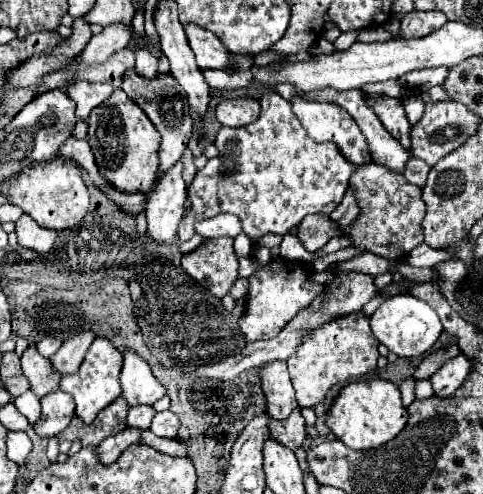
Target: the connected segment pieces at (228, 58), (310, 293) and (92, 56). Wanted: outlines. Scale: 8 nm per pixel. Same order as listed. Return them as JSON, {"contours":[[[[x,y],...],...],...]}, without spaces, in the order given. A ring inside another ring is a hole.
{"contours":[[[[185,24],[189,46],[197,58],[201,70],[229,70],[233,64],[233,54],[217,40],[209,30],[203,30],[195,24]]],[[[273,258],[267,266],[261,266],[249,278],[247,310],[245,316],[239,320],[245,342],[275,338],[285,328],[285,324],[299,312],[299,308],[309,306],[313,298],[323,292],[321,284],[313,284],[307,278],[309,270],[305,264],[293,264],[293,270],[281,270],[281,258]]],[[[111,24],[101,34],[93,36],[81,54],[81,62],[87,66],[107,62],[113,52],[129,44],[129,30],[123,24]]]]}

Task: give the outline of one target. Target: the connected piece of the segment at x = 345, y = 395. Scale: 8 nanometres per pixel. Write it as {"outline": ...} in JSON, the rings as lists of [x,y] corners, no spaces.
{"outline":[[[357,380],[349,382],[333,400],[325,414],[329,430],[349,448],[367,450],[393,440],[407,424],[407,410],[401,404],[401,392],[387,380]]]}

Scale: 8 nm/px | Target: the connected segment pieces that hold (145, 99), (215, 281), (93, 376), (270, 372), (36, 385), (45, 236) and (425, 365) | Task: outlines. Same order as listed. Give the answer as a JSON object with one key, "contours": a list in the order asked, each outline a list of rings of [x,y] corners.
{"contours":[[[[129,70],[123,86],[121,86],[127,96],[149,116],[149,120],[155,124],[155,128],[161,132],[163,142],[159,148],[159,160],[161,160],[161,172],[169,170],[183,154],[183,150],[189,144],[191,138],[191,116],[189,116],[189,106],[187,106],[187,96],[183,88],[169,76],[169,74],[159,74],[155,80],[145,80],[135,74],[135,70]]],[[[231,238],[205,240],[205,244],[195,252],[183,256],[181,266],[217,298],[227,296],[231,286],[239,278],[239,262]]],[[[95,338],[95,342],[91,344],[91,348],[85,354],[85,360],[79,368],[77,374],[73,376],[63,376],[61,380],[61,390],[71,394],[77,410],[75,414],[85,422],[91,424],[95,420],[95,416],[107,408],[113,400],[119,398],[121,394],[121,386],[119,386],[119,374],[121,374],[121,364],[123,364],[123,356],[121,352],[115,350],[115,346],[107,340],[107,338]]],[[[271,362],[261,368],[261,380],[263,380],[263,392],[269,402],[269,414],[275,420],[285,420],[297,408],[295,392],[291,378],[287,378],[287,364],[285,362]]],[[[31,342],[27,346],[27,350],[23,352],[21,356],[21,364],[23,364],[23,374],[27,376],[29,384],[31,384],[31,390],[41,398],[49,392],[55,392],[59,386],[59,376],[57,374],[51,374],[51,364],[47,358],[43,358],[39,352],[37,352],[37,344]]],[[[23,214],[17,222],[15,222],[15,234],[21,246],[31,248],[39,254],[45,254],[53,248],[53,242],[57,238],[57,232],[53,230],[45,230],[39,224],[35,224],[35,220],[27,214]]],[[[449,346],[449,348],[445,348],[445,350],[439,350],[439,352],[435,352],[435,354],[429,354],[429,356],[419,364],[419,368],[415,370],[413,378],[415,378],[415,380],[431,378],[431,374],[435,374],[447,360],[451,360],[451,358],[457,356],[459,352],[461,352],[459,346]]]]}

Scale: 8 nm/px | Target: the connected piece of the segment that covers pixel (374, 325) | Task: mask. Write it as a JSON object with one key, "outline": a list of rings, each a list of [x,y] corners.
{"outline":[[[405,294],[405,296],[391,296],[389,300],[383,302],[381,308],[377,308],[377,312],[371,316],[371,330],[375,338],[397,356],[415,358],[431,350],[431,346],[439,340],[443,326],[437,312],[429,304]]]}

